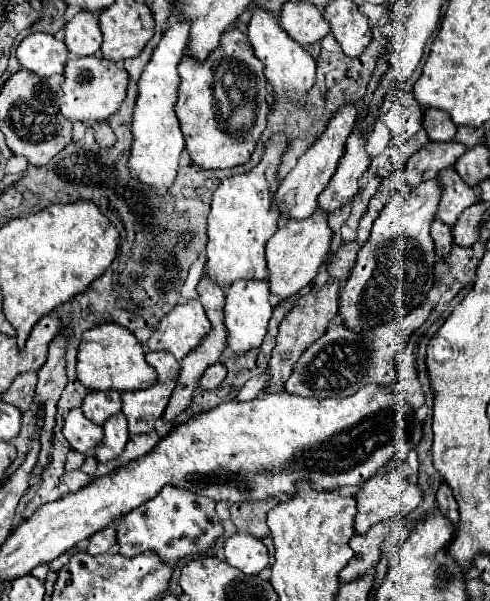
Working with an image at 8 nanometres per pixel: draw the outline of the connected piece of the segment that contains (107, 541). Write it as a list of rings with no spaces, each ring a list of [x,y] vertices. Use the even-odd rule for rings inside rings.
[[[106,527],[98,533],[94,533],[90,537],[90,543],[88,543],[88,553],[90,555],[100,555],[100,553],[106,553],[110,549],[116,547],[116,529],[114,527]]]

